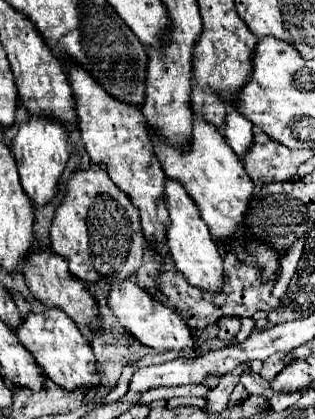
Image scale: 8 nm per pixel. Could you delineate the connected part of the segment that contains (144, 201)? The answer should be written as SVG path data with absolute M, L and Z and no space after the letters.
M61 56L61 62L73 88L79 130L91 162L105 164L111 180L125 194L129 194L131 202L139 208L141 228L147 242L153 244L165 240L165 226L169 224L169 212L163 202L165 172L153 152L153 144L149 140L149 124L143 118L143 112L139 106L119 102L117 98L111 98L111 94L103 92L103 86L99 86L99 82L95 82L95 78L91 78L85 68L79 68L77 62L71 62L71 58Z

